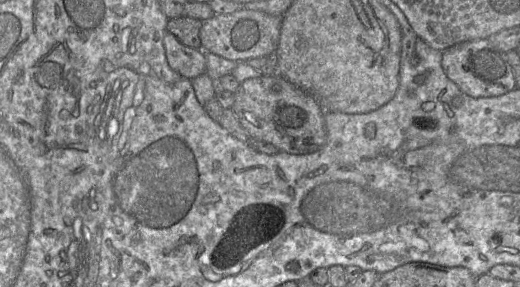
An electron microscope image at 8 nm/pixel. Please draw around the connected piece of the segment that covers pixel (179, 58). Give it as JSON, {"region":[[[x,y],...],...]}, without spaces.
{"region":[[[166,33],[163,39],[166,59],[172,70],[187,79],[194,79],[206,72],[206,52],[182,44],[173,34]]]}

